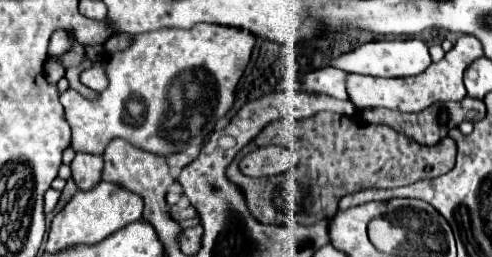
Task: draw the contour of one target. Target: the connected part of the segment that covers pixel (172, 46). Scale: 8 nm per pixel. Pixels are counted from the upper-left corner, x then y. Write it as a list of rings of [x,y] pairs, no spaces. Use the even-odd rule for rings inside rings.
[[[197,23],[191,29],[157,29],[135,35],[135,41],[129,49],[107,55],[109,87],[99,95],[97,101],[87,101],[73,89],[67,89],[61,95],[61,105],[73,131],[73,149],[101,155],[111,139],[123,137],[135,147],[167,157],[171,153],[185,151],[191,145],[201,145],[211,135],[215,121],[223,117],[233,105],[233,91],[249,63],[255,39],[255,35],[249,35],[239,27],[225,27],[215,23]],[[131,99],[143,103],[145,111],[141,117],[129,115],[127,101]]]

